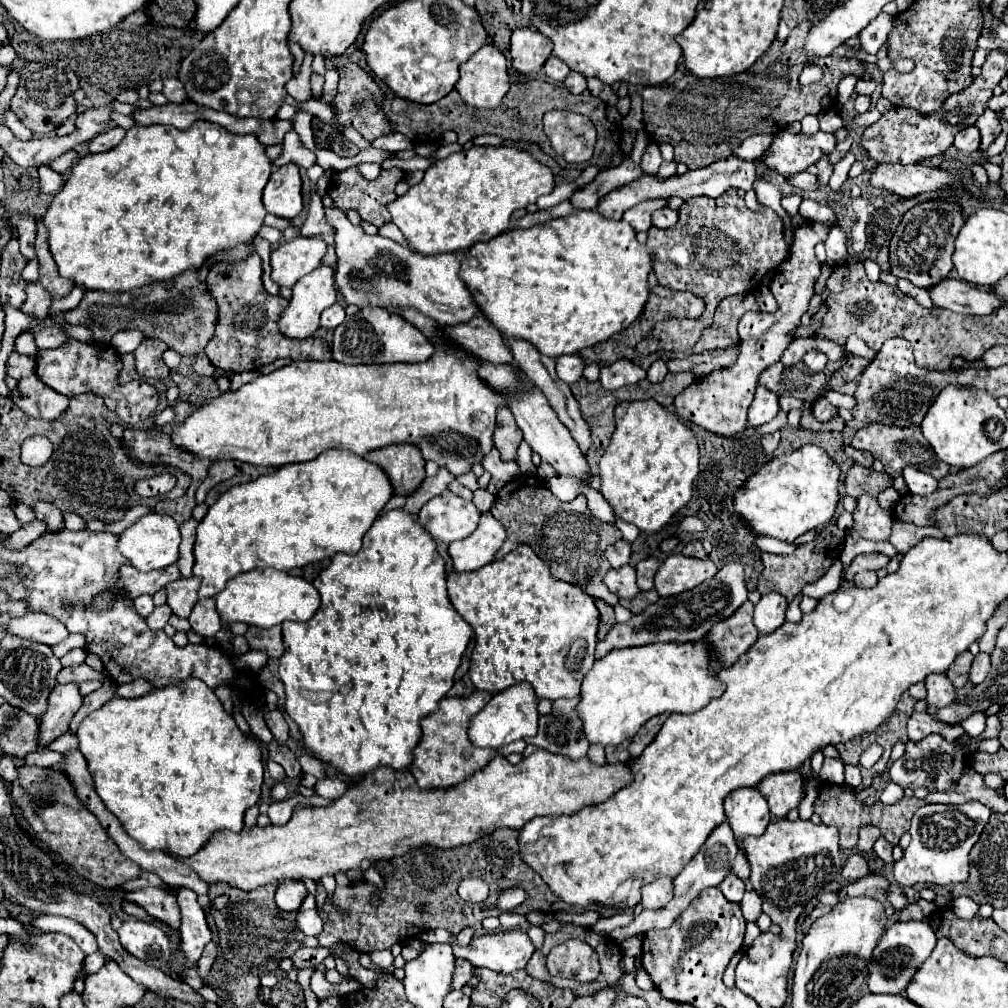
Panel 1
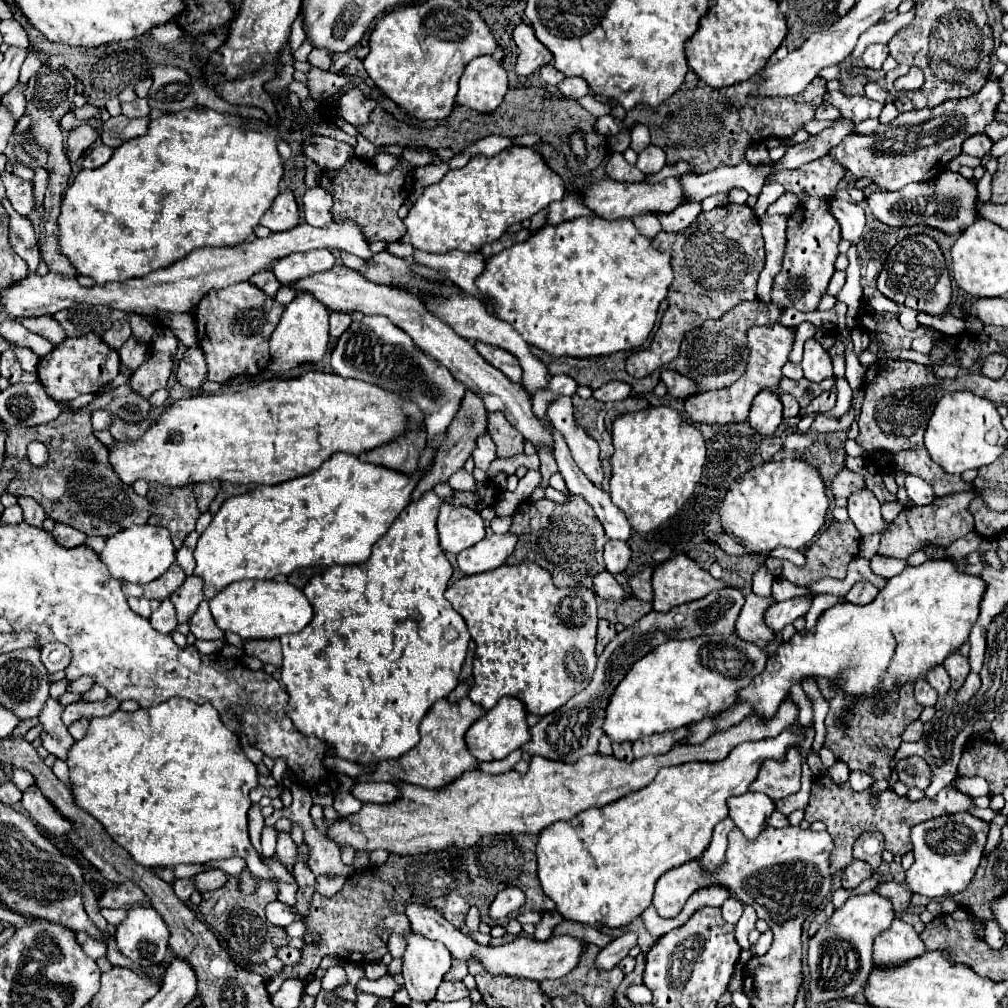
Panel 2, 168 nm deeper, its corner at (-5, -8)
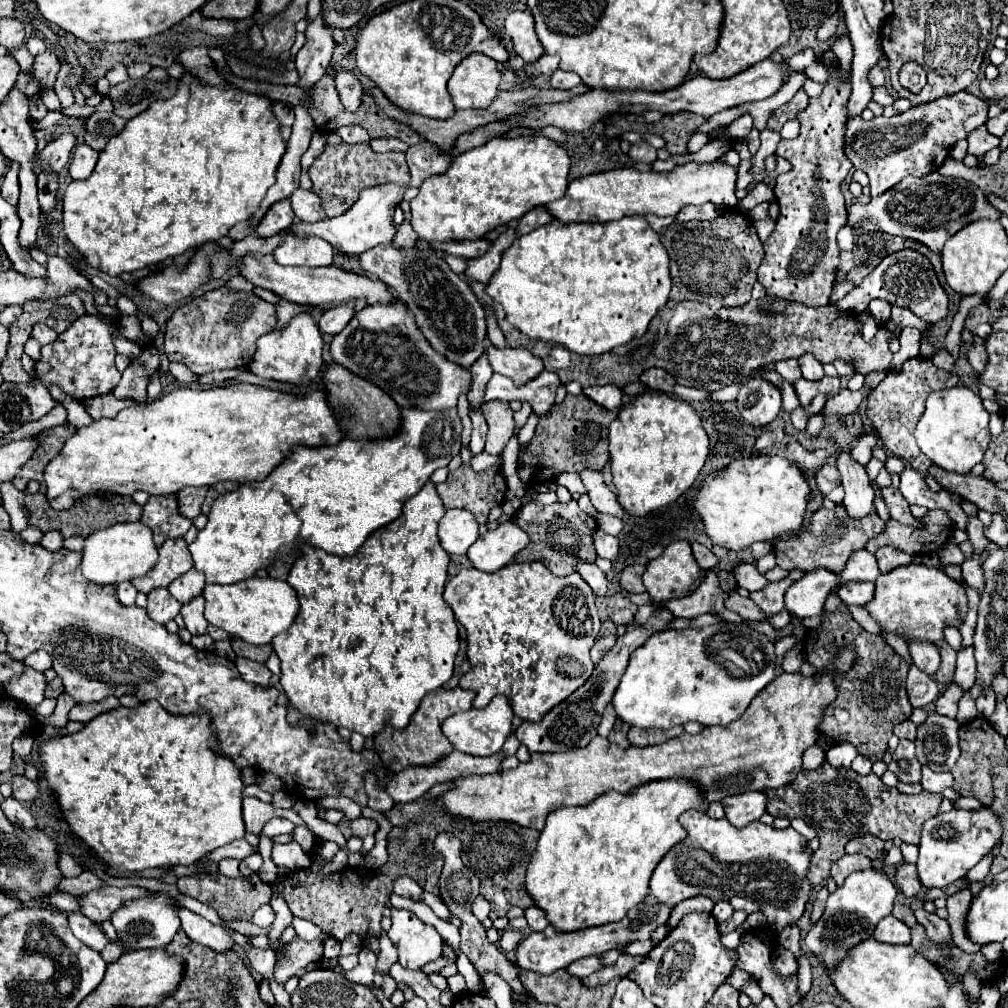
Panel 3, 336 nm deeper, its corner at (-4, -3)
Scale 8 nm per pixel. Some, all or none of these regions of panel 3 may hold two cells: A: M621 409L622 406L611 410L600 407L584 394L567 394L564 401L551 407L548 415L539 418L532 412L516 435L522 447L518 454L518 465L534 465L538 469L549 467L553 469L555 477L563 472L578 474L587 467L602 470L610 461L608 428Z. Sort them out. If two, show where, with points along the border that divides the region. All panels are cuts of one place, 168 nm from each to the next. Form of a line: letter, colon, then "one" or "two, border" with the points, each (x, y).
A: two, border (540, 418), (535, 426), (532, 439), (522, 447)

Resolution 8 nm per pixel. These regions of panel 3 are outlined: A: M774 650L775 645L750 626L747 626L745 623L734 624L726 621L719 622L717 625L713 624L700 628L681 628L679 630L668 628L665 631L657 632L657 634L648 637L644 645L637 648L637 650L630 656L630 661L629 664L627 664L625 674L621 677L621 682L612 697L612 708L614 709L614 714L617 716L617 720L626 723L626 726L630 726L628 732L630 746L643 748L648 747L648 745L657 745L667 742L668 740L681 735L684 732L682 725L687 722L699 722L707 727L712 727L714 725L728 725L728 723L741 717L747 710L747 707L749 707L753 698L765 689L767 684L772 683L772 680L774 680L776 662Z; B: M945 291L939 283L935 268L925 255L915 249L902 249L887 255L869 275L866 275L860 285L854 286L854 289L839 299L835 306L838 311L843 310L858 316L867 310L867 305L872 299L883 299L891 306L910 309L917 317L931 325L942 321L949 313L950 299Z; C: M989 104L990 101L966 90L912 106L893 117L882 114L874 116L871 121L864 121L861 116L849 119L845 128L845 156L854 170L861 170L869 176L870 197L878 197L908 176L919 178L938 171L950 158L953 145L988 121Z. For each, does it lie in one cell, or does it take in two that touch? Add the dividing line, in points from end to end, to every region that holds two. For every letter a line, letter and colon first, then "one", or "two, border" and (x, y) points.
A: two, border (681, 726), (675, 725), (668, 729), (630, 727)
B: one
C: one

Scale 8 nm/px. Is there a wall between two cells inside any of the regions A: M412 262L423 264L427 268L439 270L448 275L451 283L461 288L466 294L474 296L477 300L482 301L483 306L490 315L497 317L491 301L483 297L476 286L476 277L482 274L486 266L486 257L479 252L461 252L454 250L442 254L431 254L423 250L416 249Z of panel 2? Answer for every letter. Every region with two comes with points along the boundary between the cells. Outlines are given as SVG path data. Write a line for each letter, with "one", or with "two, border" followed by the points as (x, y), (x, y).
A: one

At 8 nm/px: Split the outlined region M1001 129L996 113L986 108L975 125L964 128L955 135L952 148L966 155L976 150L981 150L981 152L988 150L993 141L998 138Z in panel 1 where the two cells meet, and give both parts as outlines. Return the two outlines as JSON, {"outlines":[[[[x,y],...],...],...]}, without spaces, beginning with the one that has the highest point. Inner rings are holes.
{"outlines":[[[[986,108],[985,111],[983,111],[983,114],[979,116],[974,126],[977,126],[977,129],[980,131],[981,143],[979,150],[981,150],[981,152],[990,148],[993,141],[998,138],[1002,129],[996,113],[990,110],[990,108]]],[[[972,125],[955,135],[952,148],[967,155],[979,150],[980,143],[980,131],[977,129],[977,126]]]]}

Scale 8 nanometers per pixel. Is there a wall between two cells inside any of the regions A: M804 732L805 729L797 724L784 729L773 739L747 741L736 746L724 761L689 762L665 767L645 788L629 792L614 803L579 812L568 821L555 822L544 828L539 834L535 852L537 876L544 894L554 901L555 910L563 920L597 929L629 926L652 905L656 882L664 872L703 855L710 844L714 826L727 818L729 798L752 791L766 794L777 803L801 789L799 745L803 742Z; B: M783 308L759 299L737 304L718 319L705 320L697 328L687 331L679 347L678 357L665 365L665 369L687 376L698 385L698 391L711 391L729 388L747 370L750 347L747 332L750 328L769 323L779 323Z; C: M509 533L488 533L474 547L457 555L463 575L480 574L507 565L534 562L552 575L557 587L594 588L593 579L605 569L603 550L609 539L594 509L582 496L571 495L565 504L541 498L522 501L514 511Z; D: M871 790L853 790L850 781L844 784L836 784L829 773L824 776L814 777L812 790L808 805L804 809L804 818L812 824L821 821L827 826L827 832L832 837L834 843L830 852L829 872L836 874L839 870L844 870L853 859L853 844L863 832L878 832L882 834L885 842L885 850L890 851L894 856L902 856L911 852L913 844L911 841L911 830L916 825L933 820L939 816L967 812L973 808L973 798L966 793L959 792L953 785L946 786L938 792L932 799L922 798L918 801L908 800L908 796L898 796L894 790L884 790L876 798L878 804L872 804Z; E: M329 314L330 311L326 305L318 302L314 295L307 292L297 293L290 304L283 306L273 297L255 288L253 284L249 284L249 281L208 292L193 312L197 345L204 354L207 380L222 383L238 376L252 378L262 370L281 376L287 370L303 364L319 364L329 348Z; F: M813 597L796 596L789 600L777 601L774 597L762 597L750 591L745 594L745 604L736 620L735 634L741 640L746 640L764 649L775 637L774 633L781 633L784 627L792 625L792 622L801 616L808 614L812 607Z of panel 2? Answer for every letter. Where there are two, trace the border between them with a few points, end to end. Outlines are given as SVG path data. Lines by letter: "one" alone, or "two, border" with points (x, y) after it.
A: two, border (798, 747), (791, 746), (780, 760), (767, 758), (759, 767), (748, 787), (749, 790)
B: one
C: two, border (509, 533), (516, 537), (516, 542), (514, 549), (506, 558), (506, 563)
D: one
E: two, border (286, 306), (280, 315), (279, 321), (269, 335), (267, 349), (269, 361), (265, 369)
F: two, border (777, 601), (764, 612), (765, 623), (774, 632)

